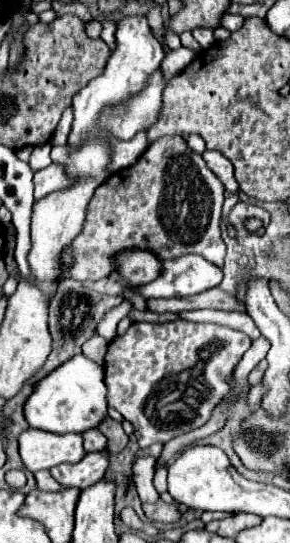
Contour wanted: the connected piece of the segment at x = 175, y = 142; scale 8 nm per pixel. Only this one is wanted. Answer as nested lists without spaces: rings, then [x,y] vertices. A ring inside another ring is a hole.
[[[163,136],[151,144],[143,156],[123,172],[115,172],[95,190],[91,204],[87,206],[87,216],[83,230],[73,240],[75,266],[71,268],[73,280],[101,280],[115,272],[115,254],[123,250],[149,250],[157,252],[161,260],[183,256],[183,254],[201,254],[205,260],[215,266],[223,266],[225,242],[221,238],[221,206],[223,206],[223,184],[207,168],[201,154],[193,152],[183,136]]]

